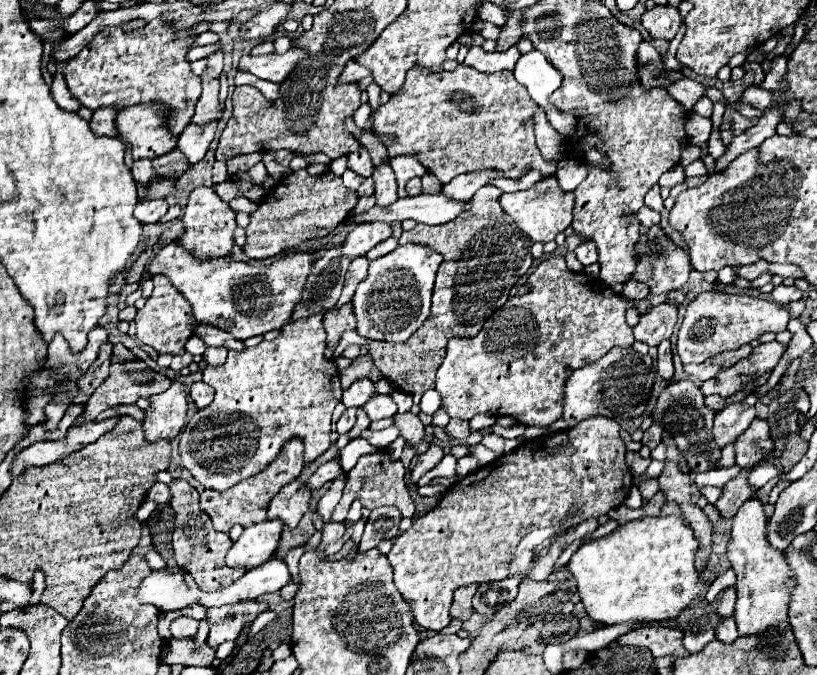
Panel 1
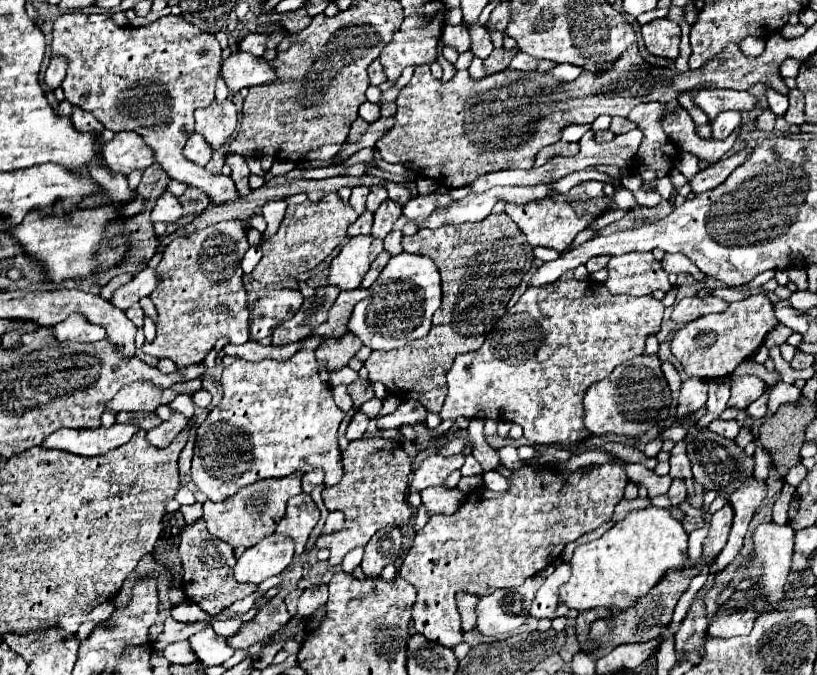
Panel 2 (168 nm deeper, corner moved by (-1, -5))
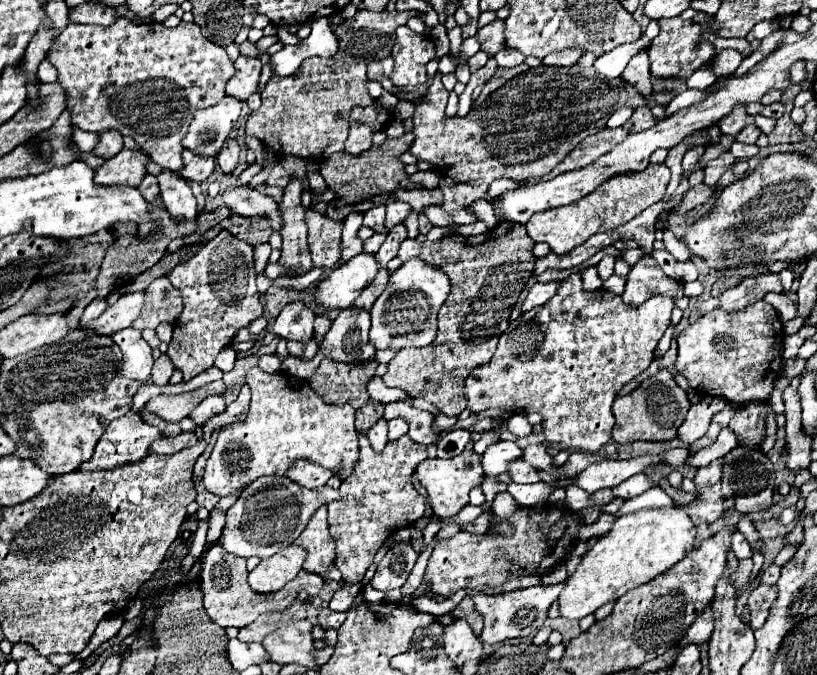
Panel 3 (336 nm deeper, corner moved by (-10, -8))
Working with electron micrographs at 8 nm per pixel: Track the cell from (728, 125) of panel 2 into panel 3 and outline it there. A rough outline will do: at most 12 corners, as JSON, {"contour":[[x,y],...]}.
{"contour":[[735,140],[729,152],[735,158],[749,158],[757,154],[757,146]]}

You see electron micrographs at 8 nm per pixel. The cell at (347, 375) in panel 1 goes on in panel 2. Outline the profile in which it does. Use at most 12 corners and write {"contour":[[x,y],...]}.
{"contour":[[364,379],[350,383],[354,407],[360,409],[374,397],[372,387]]}

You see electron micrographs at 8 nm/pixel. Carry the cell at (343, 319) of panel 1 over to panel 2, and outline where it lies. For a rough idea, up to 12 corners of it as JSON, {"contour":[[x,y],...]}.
{"contour":[[352,333],[316,349],[320,379],[346,367],[362,343]]}

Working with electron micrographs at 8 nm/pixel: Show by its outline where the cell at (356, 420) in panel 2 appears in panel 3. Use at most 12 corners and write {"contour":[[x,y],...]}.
{"contour":[[387,420],[367,432],[371,448],[381,452],[387,444]]}

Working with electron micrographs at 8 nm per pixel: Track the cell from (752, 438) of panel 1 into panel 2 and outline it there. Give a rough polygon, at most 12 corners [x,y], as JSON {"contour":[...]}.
{"contour":[[746,481],[730,495],[734,509],[726,547],[710,565],[712,581],[738,557],[766,483]]}

